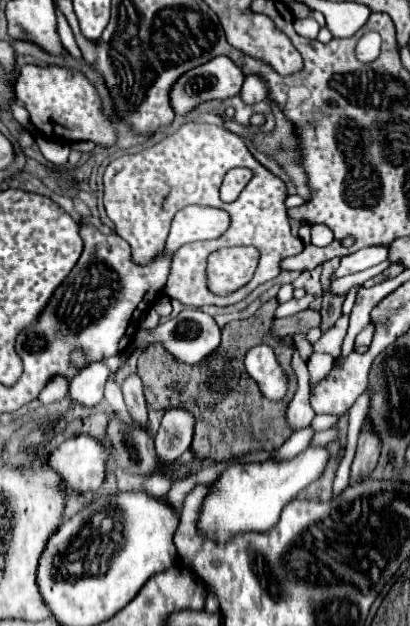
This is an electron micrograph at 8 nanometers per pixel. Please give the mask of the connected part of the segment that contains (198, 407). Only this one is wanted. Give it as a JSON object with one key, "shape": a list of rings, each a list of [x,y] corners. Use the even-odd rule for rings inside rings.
{"shape":[[[276,298],[264,302],[260,310],[244,320],[228,322],[222,328],[222,344],[214,354],[204,358],[194,366],[186,366],[166,354],[160,346],[150,346],[138,358],[138,376],[144,382],[146,404],[152,410],[172,410],[182,408],[192,412],[196,420],[192,454],[196,460],[212,460],[212,456],[244,456],[248,452],[274,450],[286,442],[292,434],[288,424],[284,422],[284,410],[294,396],[296,390],[296,374],[290,368],[292,348],[284,348],[280,338],[270,338],[270,322],[274,320],[274,310],[278,308]],[[270,342],[276,350],[276,358],[286,372],[288,392],[282,400],[268,400],[262,396],[258,384],[244,370],[244,356],[248,348]]]}

